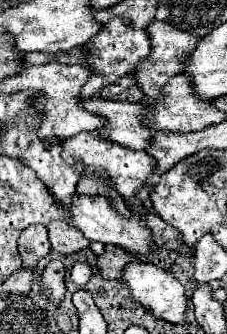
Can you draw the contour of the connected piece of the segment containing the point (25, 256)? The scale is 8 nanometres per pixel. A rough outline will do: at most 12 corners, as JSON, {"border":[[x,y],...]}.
{"border":[[31,225],[19,237],[25,267],[49,253],[45,225]]}

